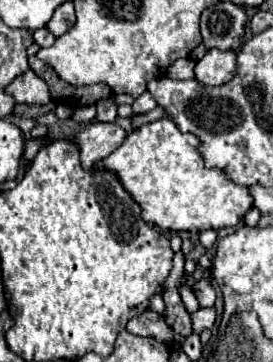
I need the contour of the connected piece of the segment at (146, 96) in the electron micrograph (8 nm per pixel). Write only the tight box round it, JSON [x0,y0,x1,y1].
[132,90,156,114]

